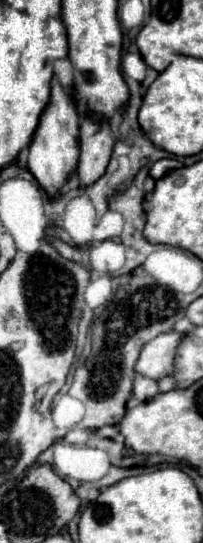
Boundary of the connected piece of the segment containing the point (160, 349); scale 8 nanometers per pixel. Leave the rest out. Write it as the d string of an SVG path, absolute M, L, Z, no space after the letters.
M164 332L150 340L136 362L136 372L160 380L172 374L172 362L176 356L176 346L180 346L186 332Z

